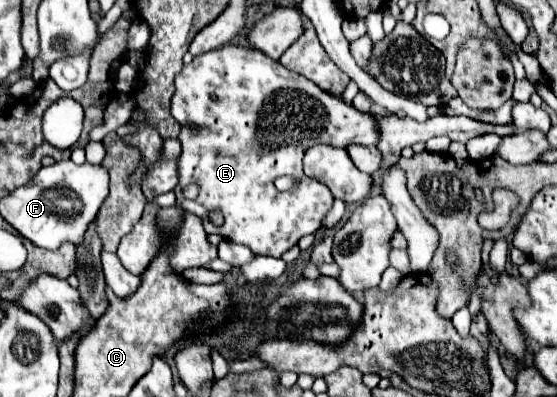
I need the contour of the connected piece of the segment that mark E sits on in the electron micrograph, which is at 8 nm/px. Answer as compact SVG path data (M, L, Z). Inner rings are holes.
M225 45L221 49L207 51L195 57L189 65L183 65L183 69L175 75L171 115L177 123L181 123L179 141L183 145L179 157L179 183L173 189L177 195L177 203L187 213L201 217L207 233L217 233L231 243L245 245L255 255L281 257L287 249L297 245L303 235L315 233L323 225L323 219L333 205L331 191L303 173L301 159L305 149L309 149L313 143L327 143L333 147L347 147L353 143L379 143L379 129L375 127L373 115L355 111L339 97L325 93L309 79L303 79L303 75L287 71L279 61L267 57L251 45ZM189 123L203 129L199 133L191 133L187 129ZM283 175L295 179L293 191L281 193L275 189L273 181ZM191 183L199 183L199 197L193 201L183 197L183 187ZM213 207L223 211L225 225L211 225L211 221L207 219L207 211Z

